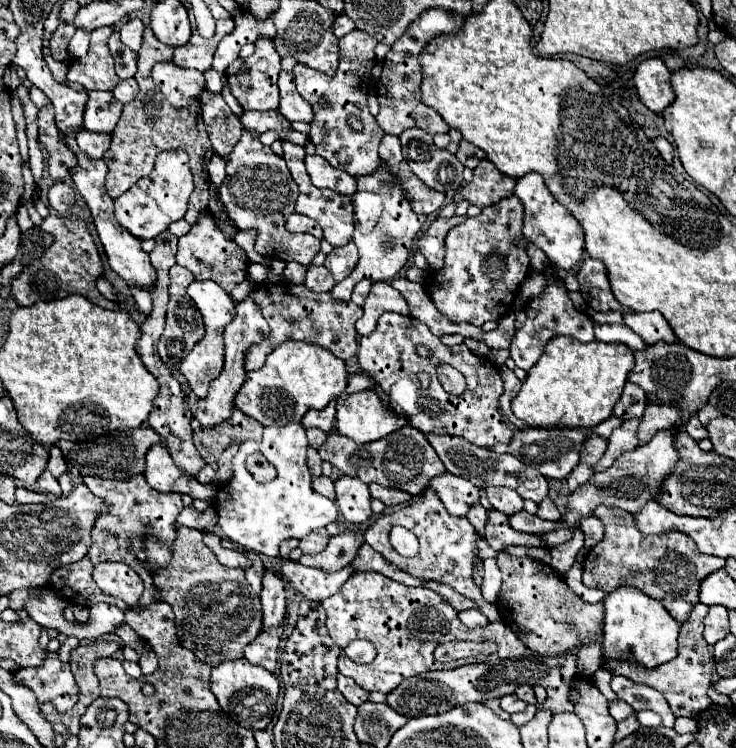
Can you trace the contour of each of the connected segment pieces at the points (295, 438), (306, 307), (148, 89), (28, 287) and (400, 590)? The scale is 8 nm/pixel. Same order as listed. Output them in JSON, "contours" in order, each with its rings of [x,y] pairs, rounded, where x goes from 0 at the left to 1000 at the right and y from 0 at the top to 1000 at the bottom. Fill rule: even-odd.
{"contours":[[[[404,564],[390,567],[385,572],[368,570],[360,572],[357,578],[357,588],[355,591],[330,591],[325,596],[325,604],[317,610],[317,639],[303,650],[303,660],[298,655],[295,660],[295,671],[292,671],[292,682],[298,687],[298,703],[306,711],[306,717],[317,725],[325,727],[333,735],[344,735],[349,741],[357,741],[363,746],[376,746],[379,738],[379,727],[390,719],[414,719],[423,709],[431,709],[436,703],[444,703],[450,698],[455,698],[461,693],[458,687],[458,676],[455,671],[450,671],[447,666],[431,660],[423,652],[423,631],[414,620],[414,602],[417,602],[417,583],[414,583],[414,572]],[[344,604],[357,604],[357,610],[376,626],[376,639],[368,644],[349,644],[333,626],[333,615],[338,607]]],[[[390,377],[349,380],[338,396],[344,398],[344,404],[349,404],[357,425],[365,430],[368,447],[365,452],[360,452],[360,457],[352,457],[349,463],[341,463],[333,471],[333,484],[330,484],[333,495],[352,495],[360,479],[390,455],[412,455],[420,460],[433,460],[463,481],[474,481],[485,473],[488,447],[482,444],[482,430],[493,420],[490,409],[480,404],[458,404],[447,390],[433,393],[417,388],[412,380],[398,382]]],[[[200,35],[194,43],[194,61],[186,70],[189,83],[186,83],[186,99],[183,107],[189,112],[189,126],[186,134],[181,134],[178,139],[170,139],[167,152],[162,158],[159,171],[151,179],[151,195],[143,203],[140,214],[148,225],[145,233],[145,257],[151,265],[164,262],[167,257],[173,257],[189,238],[205,233],[208,222],[211,222],[211,211],[213,206],[219,206],[221,201],[232,201],[232,198],[249,198],[257,206],[257,222],[262,230],[262,241],[265,241],[265,257],[257,267],[257,278],[251,286],[251,294],[257,299],[262,299],[268,294],[268,289],[281,281],[281,270],[284,270],[284,249],[281,249],[281,227],[279,222],[284,219],[284,211],[289,209],[289,198],[287,190],[281,184],[279,168],[276,168],[276,158],[273,158],[273,142],[270,139],[260,139],[251,144],[235,144],[224,128],[213,120],[211,110],[205,107],[205,91],[213,83],[230,83],[235,80],[235,64],[224,61],[221,56],[216,56],[208,45],[208,40]]],[[[67,289],[56,297],[53,302],[56,307],[67,310],[75,316],[72,326],[64,332],[64,337],[58,340],[56,348],[42,350],[20,374],[18,374],[18,396],[23,401],[26,409],[45,409],[53,401],[83,401],[91,398],[96,393],[110,393],[115,398],[121,398],[126,406],[137,409],[137,412],[148,412],[156,414],[156,406],[151,401],[145,401],[143,396],[137,396],[129,385],[129,374],[137,369],[140,356],[137,356],[137,345],[135,337],[126,326],[124,313],[118,310],[118,302],[105,294],[105,291],[77,291],[77,289]]],[[[515,765],[477,767],[477,773],[463,783],[463,789],[442,799],[436,810],[442,813],[442,821],[444,821],[442,837],[447,842],[447,850],[455,856],[458,864],[469,866],[480,856],[501,856],[510,864],[512,877],[504,888],[485,888],[485,885],[477,885],[477,880],[471,880],[469,874],[461,877],[461,898],[466,904],[480,906],[499,925],[529,928],[556,904],[564,904],[580,896],[607,896],[607,893],[640,888],[640,882],[594,885],[588,880],[588,869],[594,861],[602,861],[602,858],[670,856],[678,861],[678,869],[670,877],[664,877],[667,882],[708,880],[716,869],[716,864],[697,848],[697,842],[692,842],[692,834],[670,832],[656,840],[635,840],[632,834],[624,832],[621,816],[615,816],[596,794],[572,783],[556,786]]]]}

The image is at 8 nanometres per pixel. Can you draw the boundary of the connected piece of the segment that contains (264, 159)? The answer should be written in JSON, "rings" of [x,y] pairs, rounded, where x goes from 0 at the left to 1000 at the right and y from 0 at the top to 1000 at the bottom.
{"rings":[[[330,171],[330,179],[319,194],[307,218],[306,243],[300,243],[300,267],[308,289],[325,307],[349,307],[346,337],[363,345],[379,345],[385,350],[406,350],[420,356],[425,342],[433,337],[433,321],[417,313],[393,313],[385,299],[393,286],[401,283],[406,251],[395,238],[387,214],[357,195],[352,184]]]}

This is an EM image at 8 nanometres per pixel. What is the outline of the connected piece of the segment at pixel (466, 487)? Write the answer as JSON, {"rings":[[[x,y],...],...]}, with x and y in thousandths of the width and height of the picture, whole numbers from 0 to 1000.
{"rings":[[[610,631],[588,639],[583,644],[583,652],[588,652],[599,671],[605,674],[605,679],[610,682],[610,687],[615,690],[635,690],[637,679],[651,674],[651,652],[643,650],[640,644],[635,644],[632,639],[621,639]]]}

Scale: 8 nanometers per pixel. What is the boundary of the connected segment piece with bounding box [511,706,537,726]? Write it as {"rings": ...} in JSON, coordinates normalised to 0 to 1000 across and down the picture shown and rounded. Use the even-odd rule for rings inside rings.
{"rings":[[[716,944],[711,952],[697,955],[697,957],[694,957],[694,963],[697,963],[702,971],[711,971],[711,968],[716,968],[716,965],[727,957],[727,952],[730,952],[730,947],[727,947],[727,944]]]}

